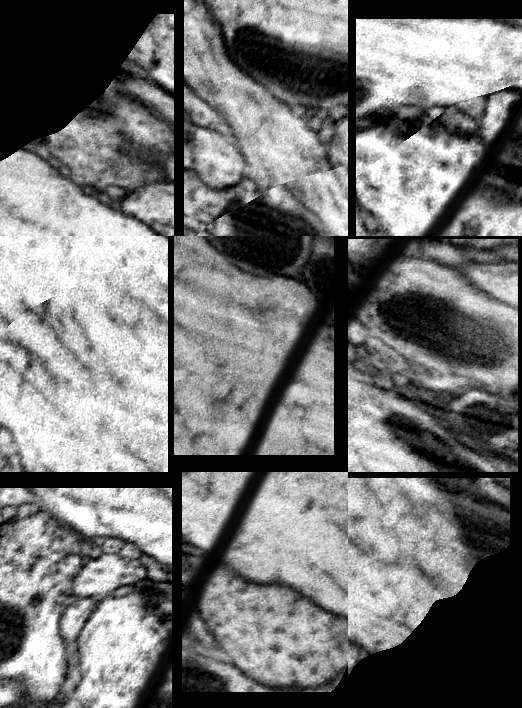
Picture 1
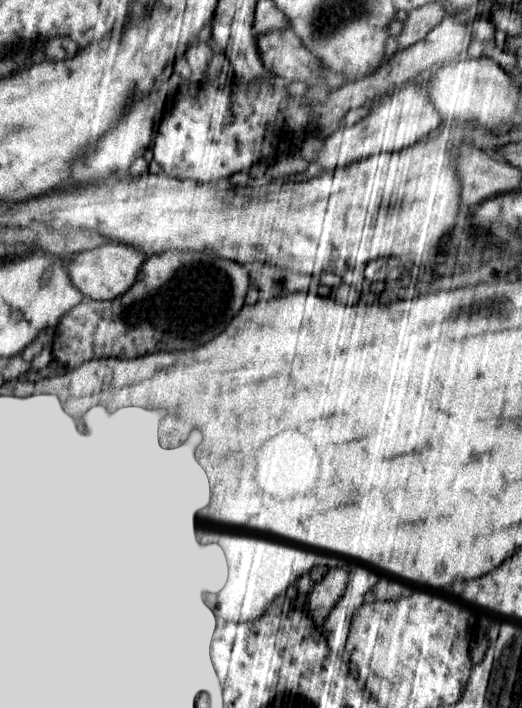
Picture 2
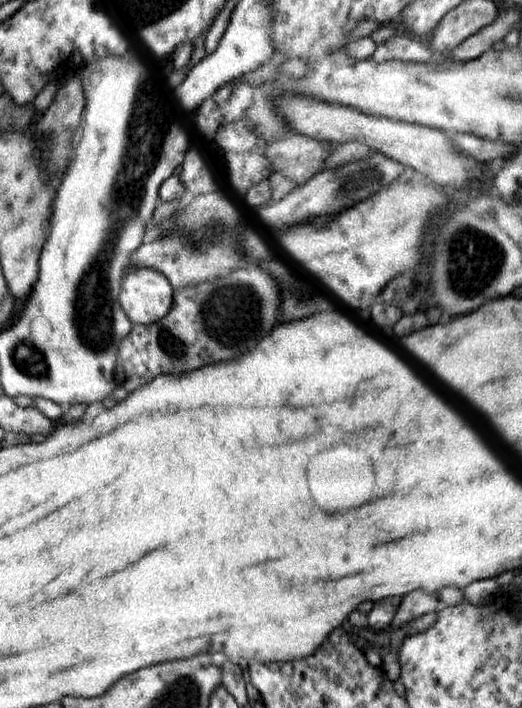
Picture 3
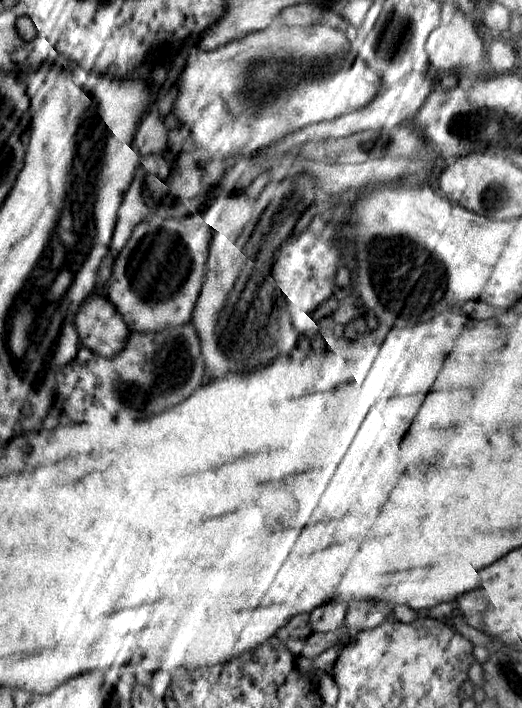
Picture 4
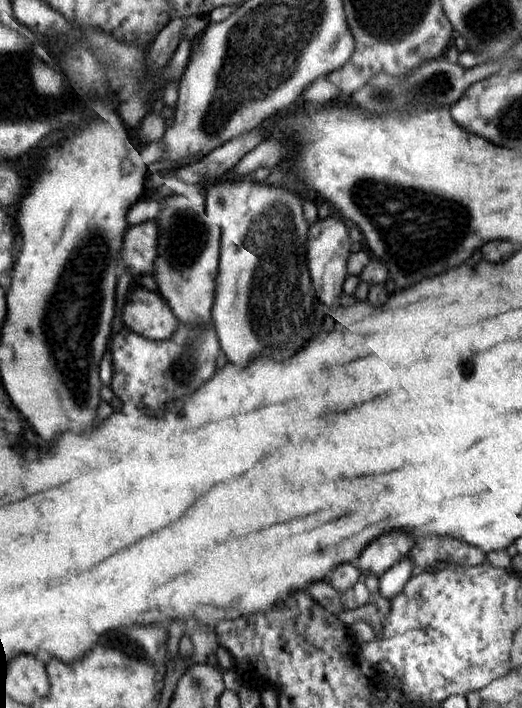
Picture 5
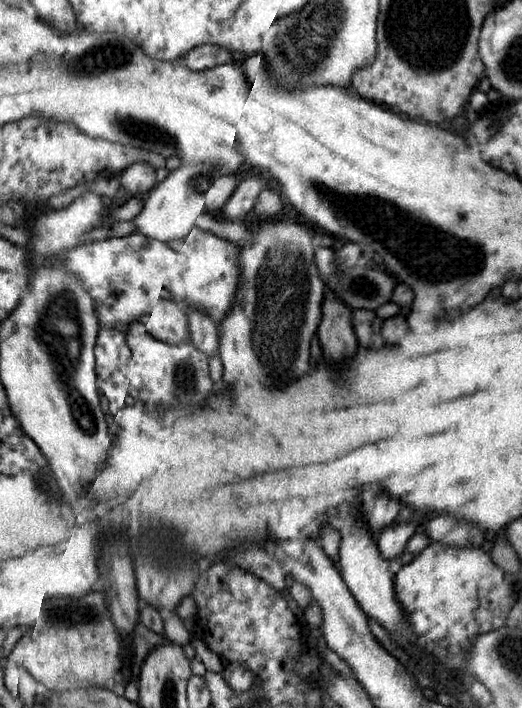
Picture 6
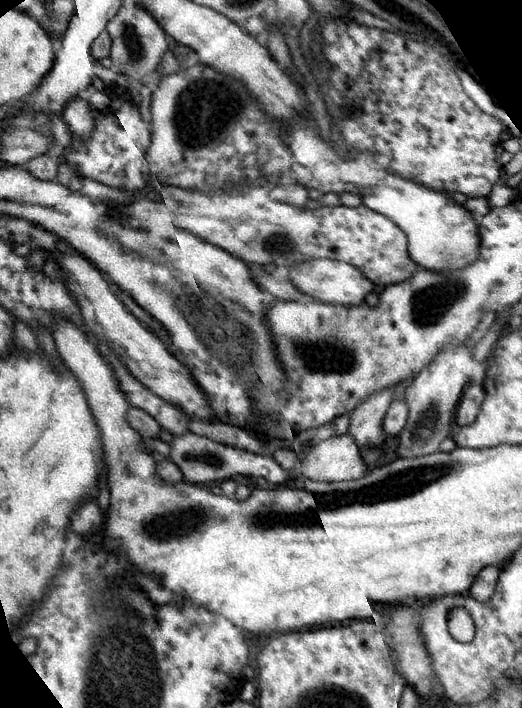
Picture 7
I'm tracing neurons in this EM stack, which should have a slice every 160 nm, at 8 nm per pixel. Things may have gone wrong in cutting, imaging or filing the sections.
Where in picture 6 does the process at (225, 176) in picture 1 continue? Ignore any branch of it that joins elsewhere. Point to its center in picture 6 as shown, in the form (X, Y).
(165, 319)

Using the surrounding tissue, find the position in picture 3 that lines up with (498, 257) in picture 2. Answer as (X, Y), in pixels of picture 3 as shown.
(518, 267)

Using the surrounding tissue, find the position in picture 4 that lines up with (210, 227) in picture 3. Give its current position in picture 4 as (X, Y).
(158, 259)

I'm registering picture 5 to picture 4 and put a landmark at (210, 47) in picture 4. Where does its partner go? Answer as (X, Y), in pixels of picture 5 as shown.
(216, 13)

